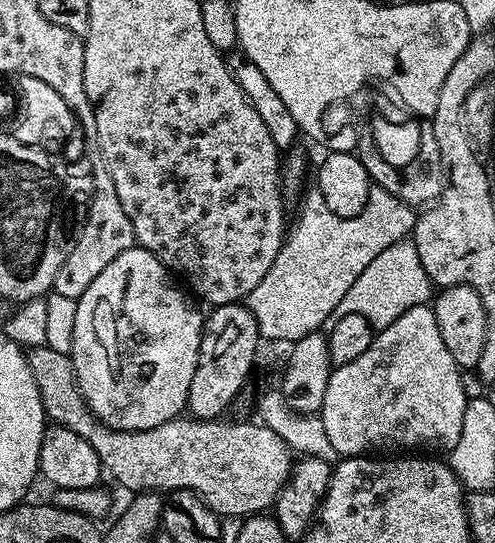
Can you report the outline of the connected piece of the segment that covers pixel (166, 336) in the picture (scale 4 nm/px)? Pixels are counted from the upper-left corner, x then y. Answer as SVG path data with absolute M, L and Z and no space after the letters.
M129 249L124 255L116 255L89 285L90 293L84 291L77 300L82 309L114 309L114 429L120 431L144 431L183 416L188 387L192 387L192 375L196 375L204 313L197 309L191 294L177 285L175 274L169 269L162 273L165 268L152 251Z

